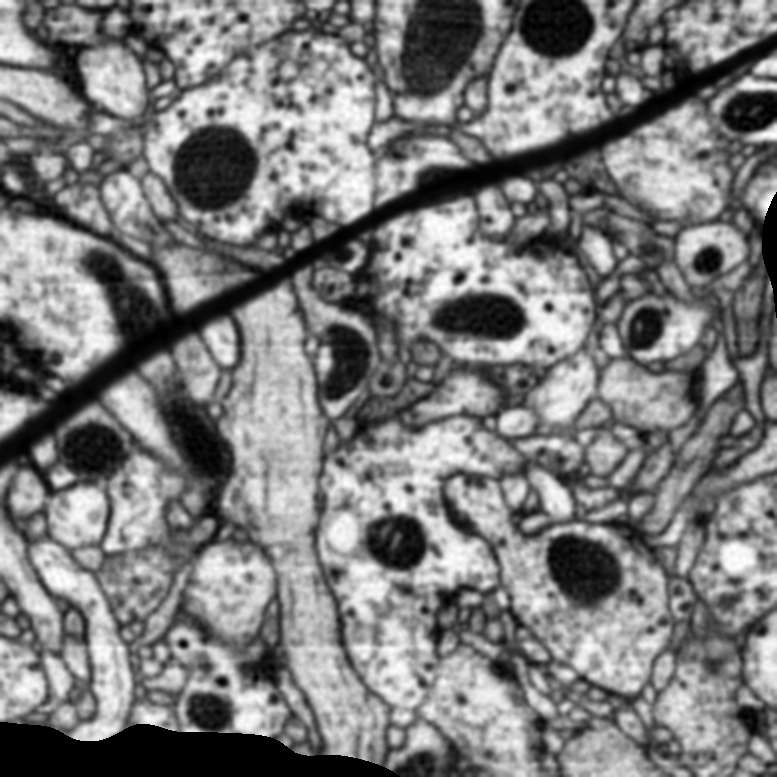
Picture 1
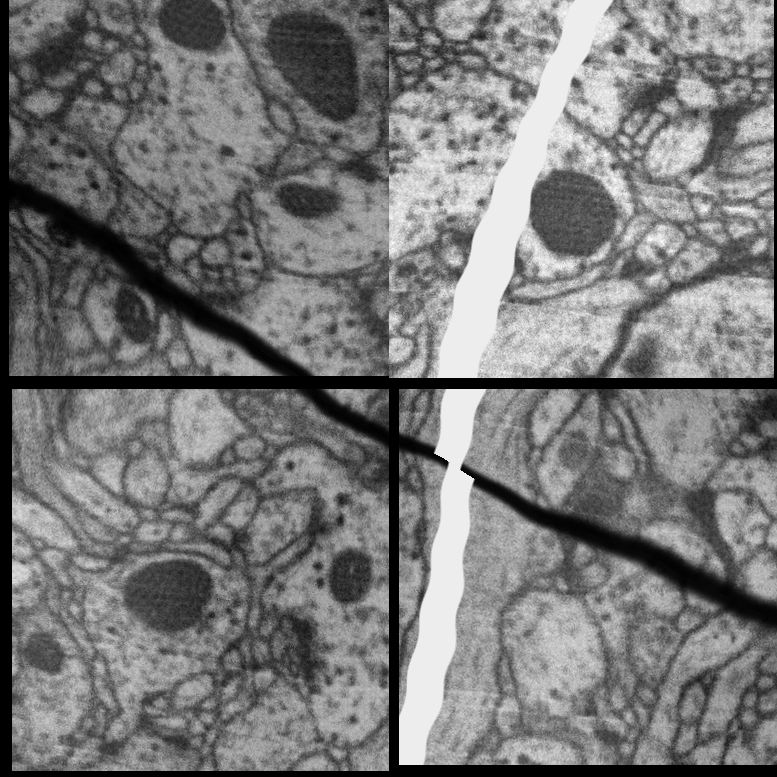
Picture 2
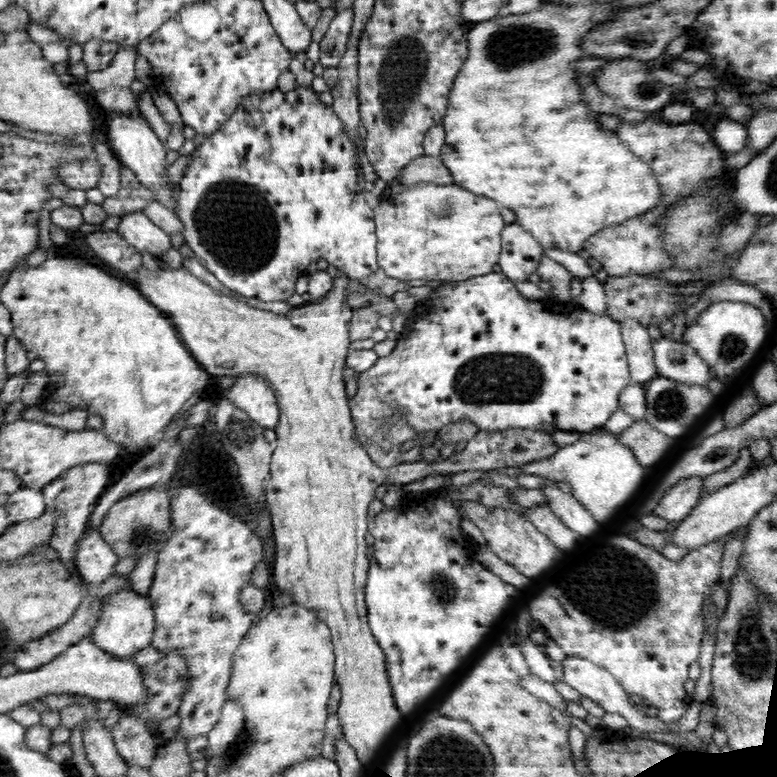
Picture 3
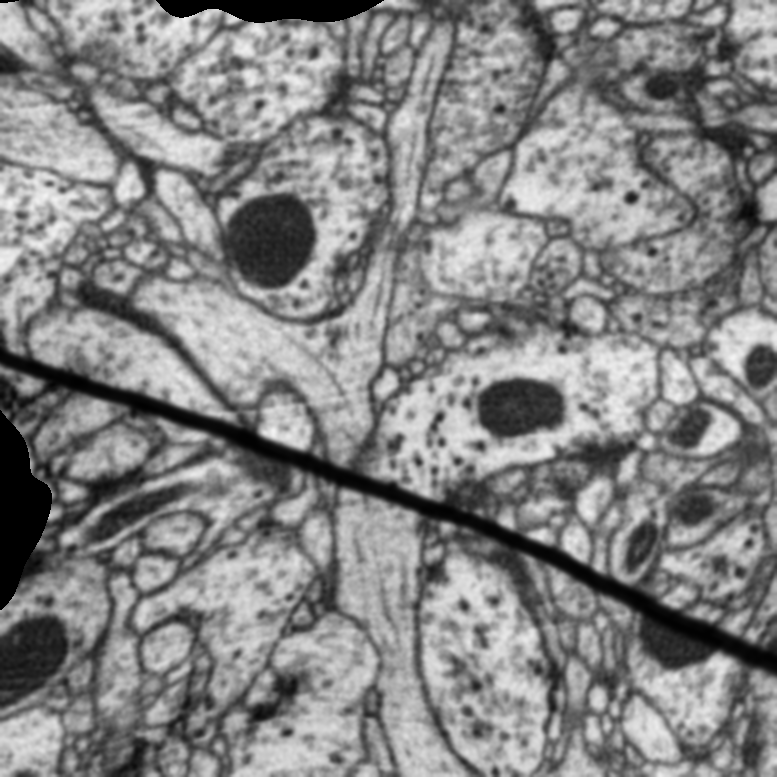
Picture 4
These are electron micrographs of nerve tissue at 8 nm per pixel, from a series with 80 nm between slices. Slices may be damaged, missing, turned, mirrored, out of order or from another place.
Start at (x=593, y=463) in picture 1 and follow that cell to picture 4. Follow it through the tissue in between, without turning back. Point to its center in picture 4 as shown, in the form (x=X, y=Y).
(x=697, y=514)

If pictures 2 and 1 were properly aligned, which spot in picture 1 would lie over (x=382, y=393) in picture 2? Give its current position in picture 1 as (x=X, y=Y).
(x=357, y=321)

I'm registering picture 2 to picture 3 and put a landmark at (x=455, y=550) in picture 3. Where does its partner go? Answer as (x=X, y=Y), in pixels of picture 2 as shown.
(x=336, y=531)

